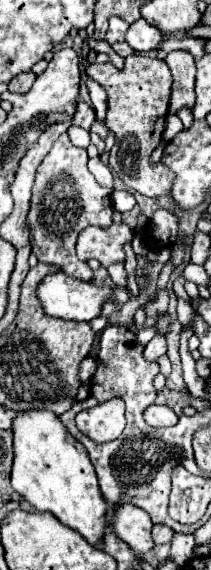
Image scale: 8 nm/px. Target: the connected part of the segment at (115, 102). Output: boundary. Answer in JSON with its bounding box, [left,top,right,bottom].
[86,56,174,198]

